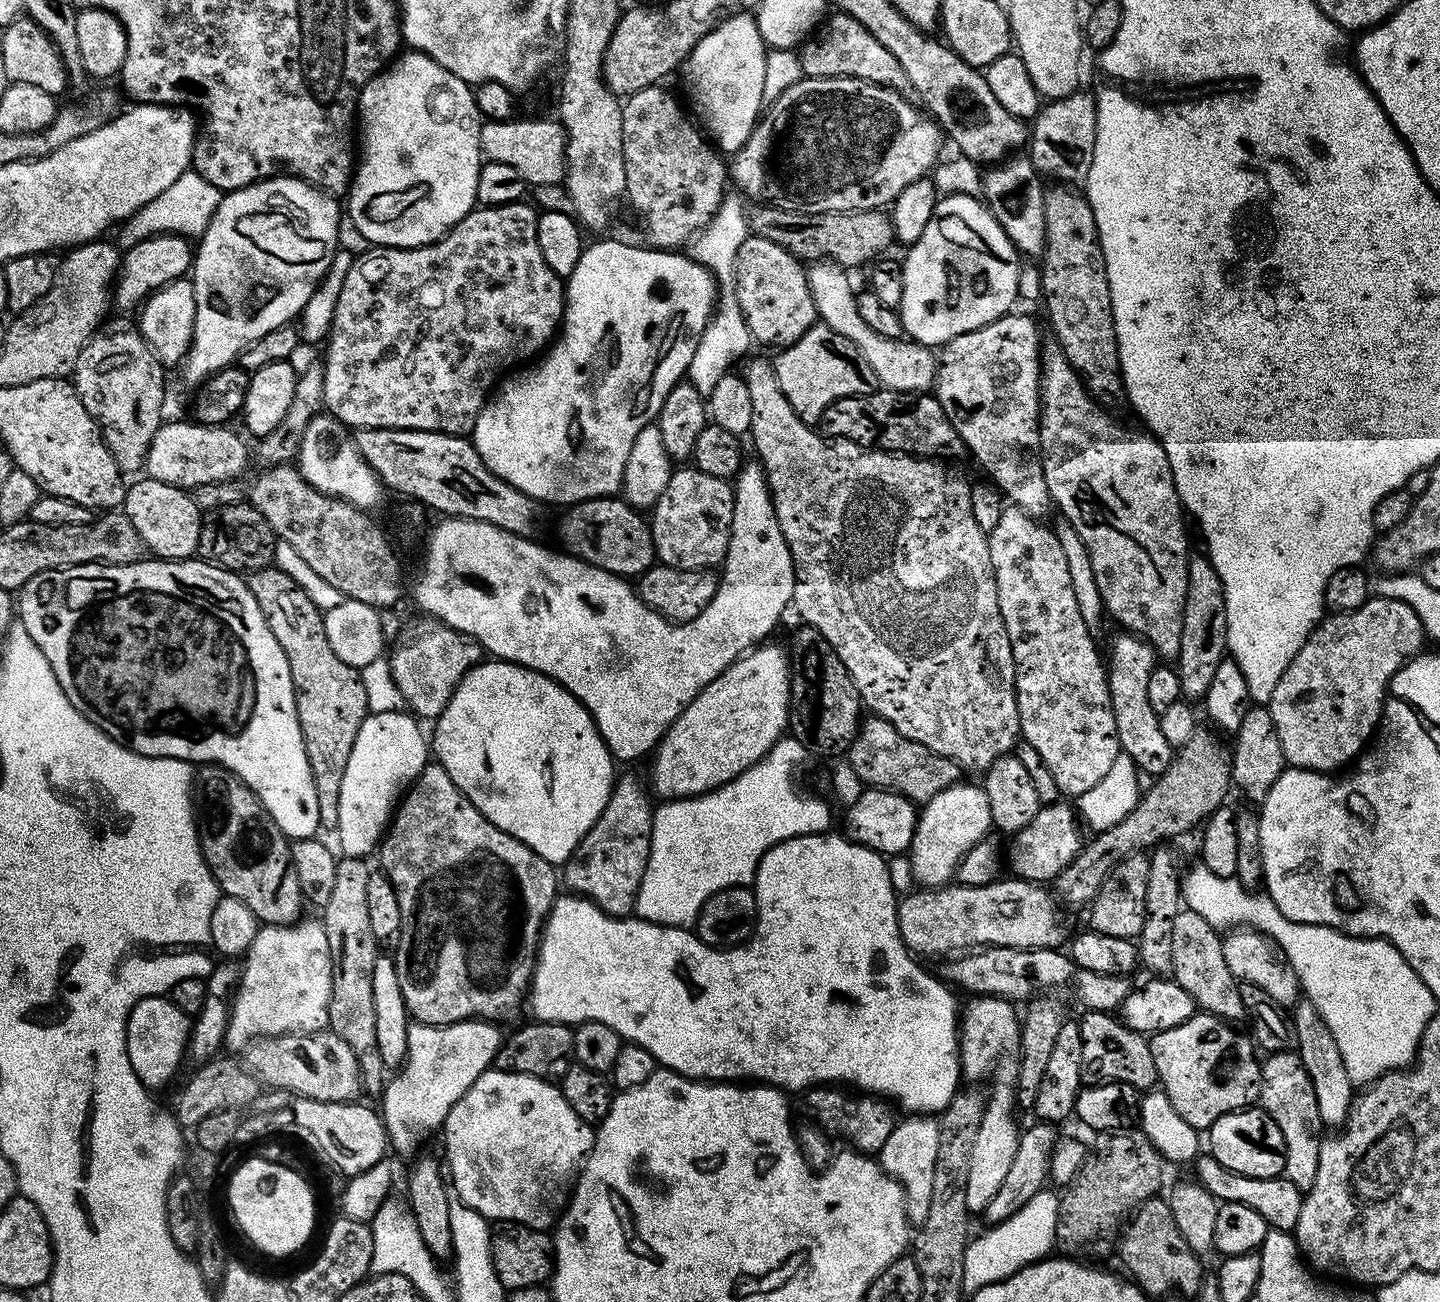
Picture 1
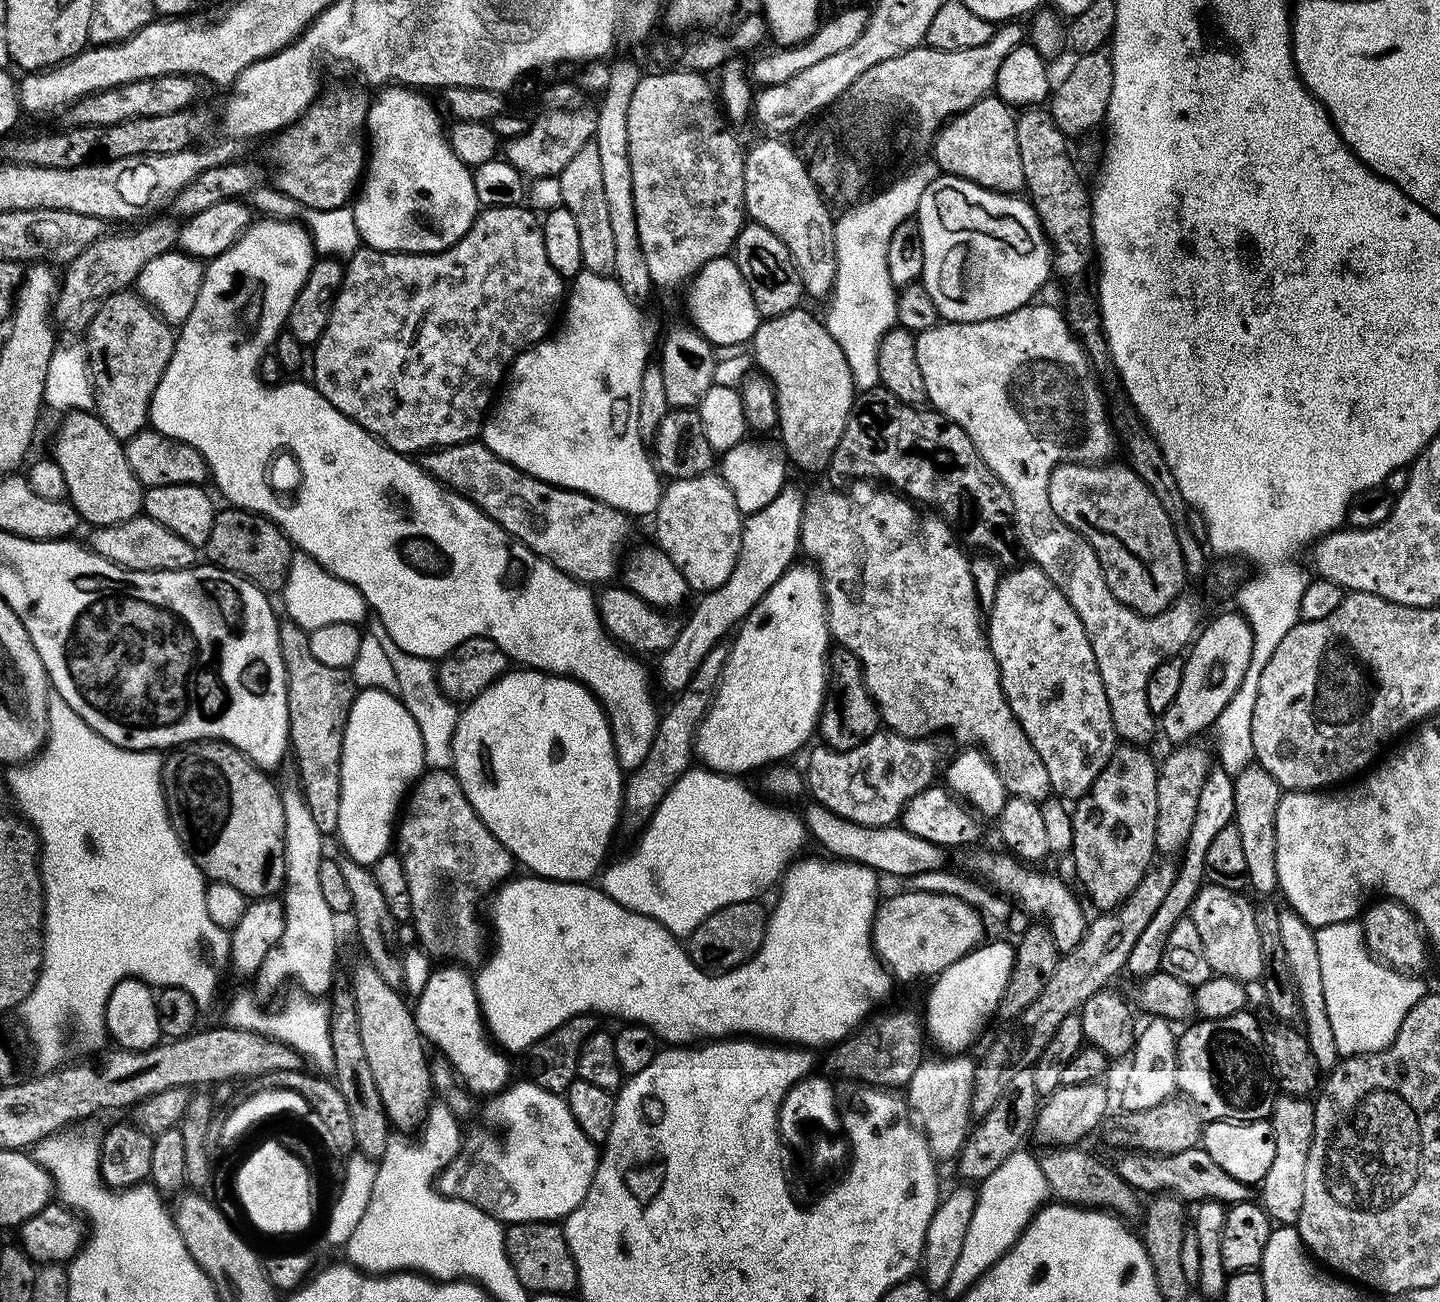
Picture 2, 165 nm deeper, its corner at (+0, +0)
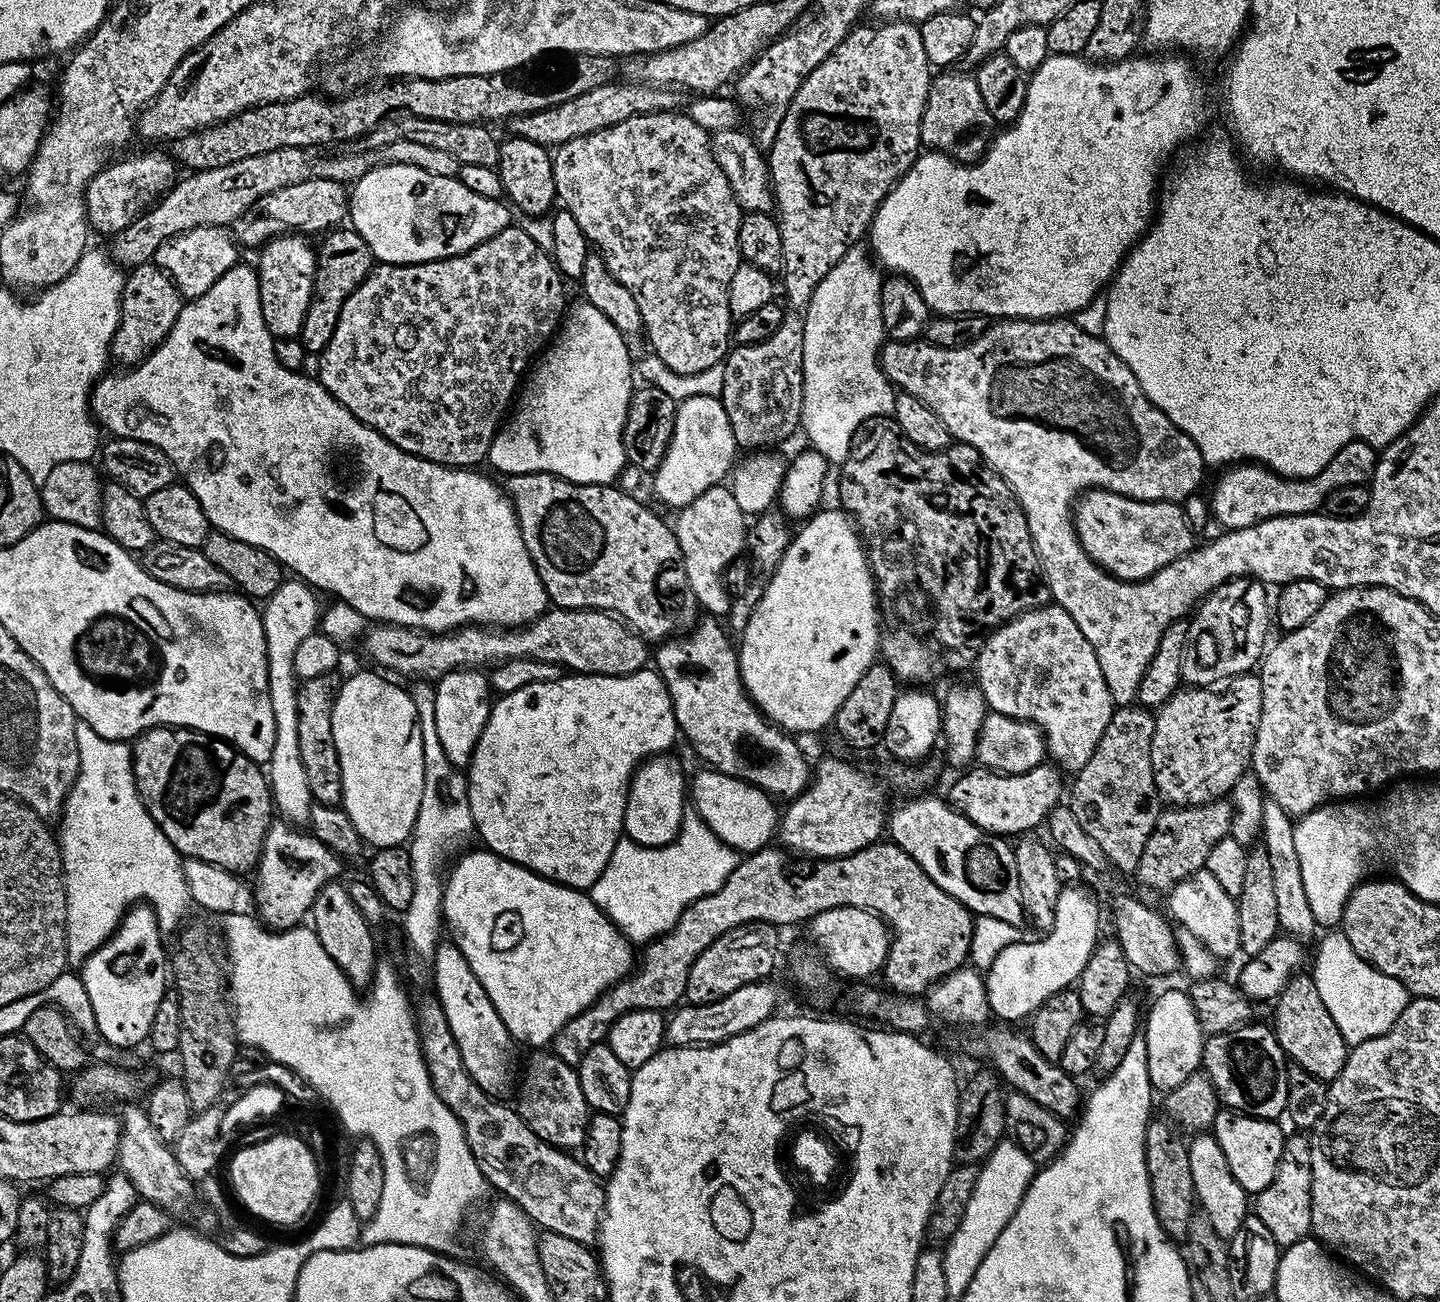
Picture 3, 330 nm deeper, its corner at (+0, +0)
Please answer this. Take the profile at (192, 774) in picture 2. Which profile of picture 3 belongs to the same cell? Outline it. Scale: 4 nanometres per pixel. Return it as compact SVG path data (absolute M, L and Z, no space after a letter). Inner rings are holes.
M150 728L131 745L136 789L154 822L181 857L210 862L237 874L251 873L260 863L266 830L274 819L274 801L265 769L227 740L192 728Z

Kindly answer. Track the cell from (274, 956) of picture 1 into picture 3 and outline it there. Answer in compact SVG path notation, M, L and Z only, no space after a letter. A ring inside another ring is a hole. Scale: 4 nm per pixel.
M286 578L274 590L274 594L263 601L264 633L266 634L266 674L270 690L270 710L274 710L274 750L266 765L266 775L272 789L274 808L283 819L297 825L303 825L308 819L314 803L310 786L306 786L306 769L302 767L302 754L298 751L298 681L294 671L294 654L299 644L310 634L317 631L321 623L322 604L316 601L317 593L311 584L305 584L299 578Z

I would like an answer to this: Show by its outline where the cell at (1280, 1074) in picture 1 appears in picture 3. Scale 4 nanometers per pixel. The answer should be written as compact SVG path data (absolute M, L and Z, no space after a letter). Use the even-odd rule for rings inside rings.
M1292 1135L1285 1139L1274 1182L1270 1182L1266 1190L1255 1193L1254 1196L1254 1215L1262 1218L1266 1230L1270 1230L1274 1242L1278 1242L1281 1249L1289 1248L1294 1242L1305 1239L1312 1230L1312 1145L1307 1135Z

